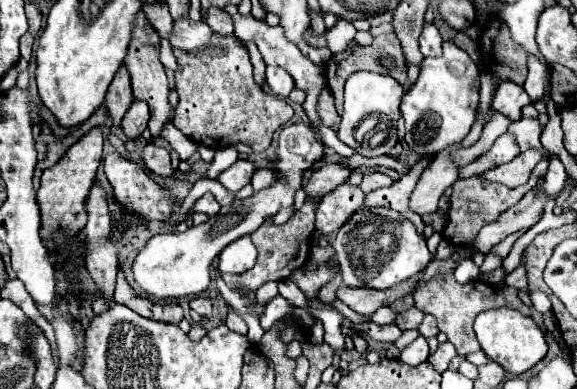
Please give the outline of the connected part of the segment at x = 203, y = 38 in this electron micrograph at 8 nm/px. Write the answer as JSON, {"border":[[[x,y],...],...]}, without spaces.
{"border":[[[189,17],[181,19],[177,23],[173,23],[173,31],[171,31],[171,45],[173,49],[181,49],[187,53],[203,53],[203,49],[209,47],[211,41],[211,27],[205,25],[203,21],[193,23]]]}

